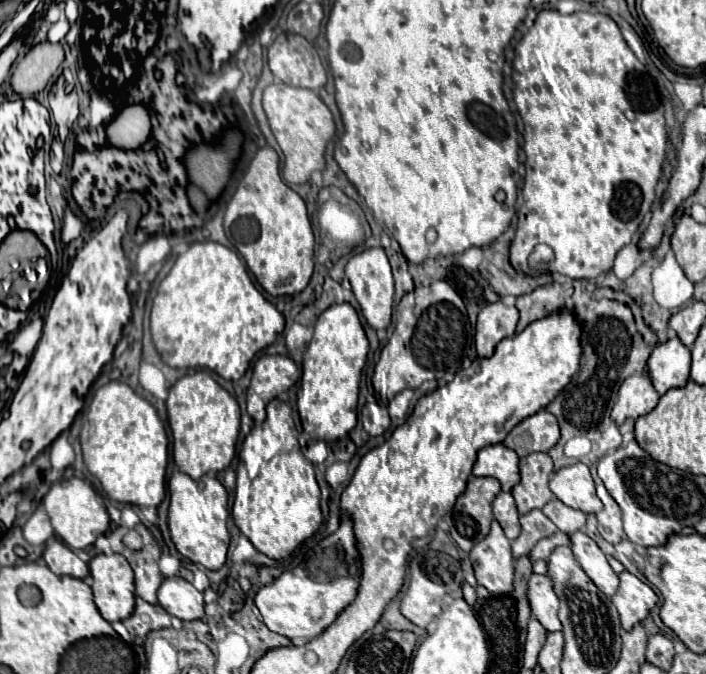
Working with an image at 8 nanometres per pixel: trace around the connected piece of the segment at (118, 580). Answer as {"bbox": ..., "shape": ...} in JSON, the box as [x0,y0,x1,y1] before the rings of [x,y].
{"bbox":[89,554,133,622],"shape":[[[97,554],[89,562],[93,576],[93,600],[107,622],[123,620],[133,612],[133,570],[121,554]]]}

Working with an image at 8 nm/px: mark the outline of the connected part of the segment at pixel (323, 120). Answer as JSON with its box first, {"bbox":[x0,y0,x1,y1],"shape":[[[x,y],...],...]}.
{"bbox":[263,82,335,184],"shape":[[[275,82],[267,86],[263,92],[263,110],[267,114],[271,132],[285,154],[285,164],[281,170],[285,182],[303,184],[309,180],[311,172],[325,168],[323,152],[327,142],[335,134],[335,122],[329,108],[321,102],[321,98],[313,90]]]}

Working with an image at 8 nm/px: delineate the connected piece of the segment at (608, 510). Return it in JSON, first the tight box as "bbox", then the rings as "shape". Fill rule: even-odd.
{"bbox":[593,474,625,544],"shape":[[[597,474],[593,476],[595,478],[595,486],[597,486],[597,496],[599,500],[603,502],[603,510],[597,514],[597,520],[599,520],[599,534],[611,542],[611,544],[617,544],[625,538],[625,532],[623,532],[623,522],[621,522],[621,510],[617,506],[617,502],[609,496],[609,492],[605,490],[603,482],[597,478]]]}

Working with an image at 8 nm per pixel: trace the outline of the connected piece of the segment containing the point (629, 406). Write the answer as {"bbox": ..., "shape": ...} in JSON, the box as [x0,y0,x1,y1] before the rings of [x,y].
{"bbox":[611,374,659,426],"shape":[[[645,374],[629,376],[617,394],[617,402],[611,412],[611,420],[621,426],[625,418],[639,418],[649,414],[659,402],[659,394],[653,390],[649,378]]]}

